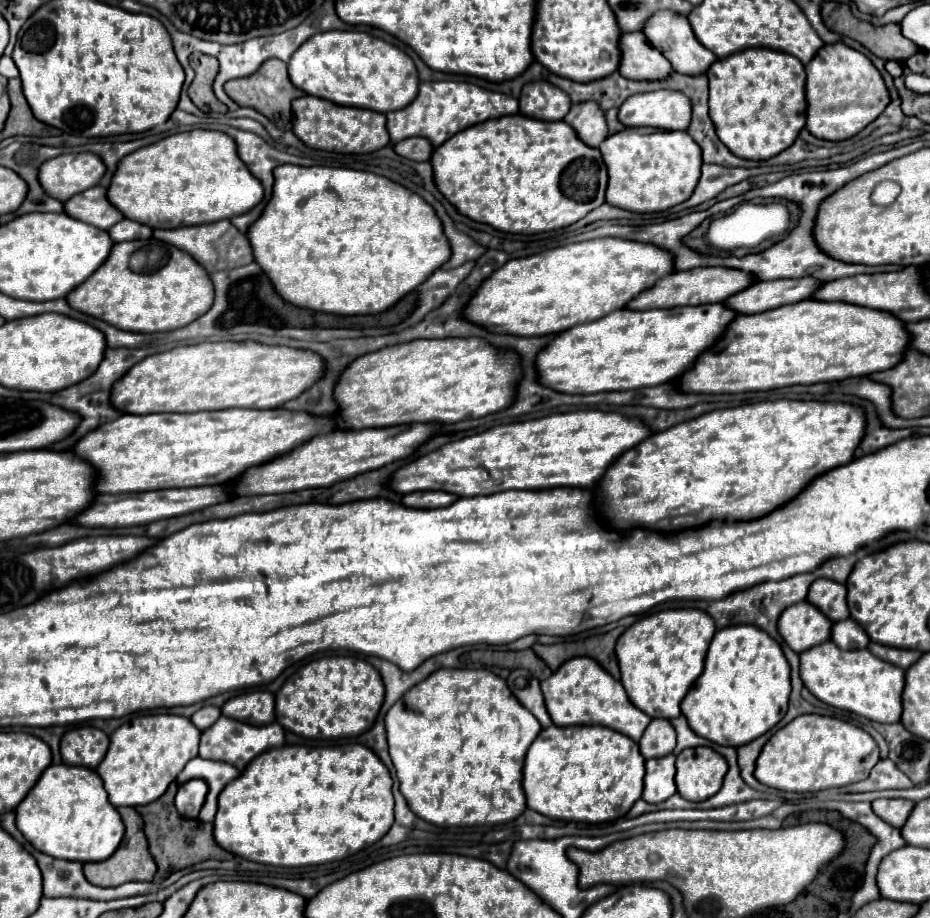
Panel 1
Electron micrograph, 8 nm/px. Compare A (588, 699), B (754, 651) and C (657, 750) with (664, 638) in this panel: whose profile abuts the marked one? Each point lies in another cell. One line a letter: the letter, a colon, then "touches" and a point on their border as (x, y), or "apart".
A: touches (632, 702)
B: touches (700, 674)
C: touches (661, 718)

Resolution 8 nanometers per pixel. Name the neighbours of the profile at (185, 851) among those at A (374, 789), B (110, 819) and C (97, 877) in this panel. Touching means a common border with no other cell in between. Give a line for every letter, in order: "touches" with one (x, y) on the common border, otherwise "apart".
A: touches (219, 844)
B: apart
C: touches (147, 842)

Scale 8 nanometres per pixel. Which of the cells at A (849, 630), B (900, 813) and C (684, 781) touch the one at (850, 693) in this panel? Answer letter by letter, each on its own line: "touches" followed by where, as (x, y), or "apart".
A: touches (846, 649)
B: apart
C: apart

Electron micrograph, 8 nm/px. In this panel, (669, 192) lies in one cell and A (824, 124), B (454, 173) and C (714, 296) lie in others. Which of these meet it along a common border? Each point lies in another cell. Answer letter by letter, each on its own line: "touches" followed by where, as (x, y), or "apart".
A: apart
B: touches (600, 153)
C: apart

